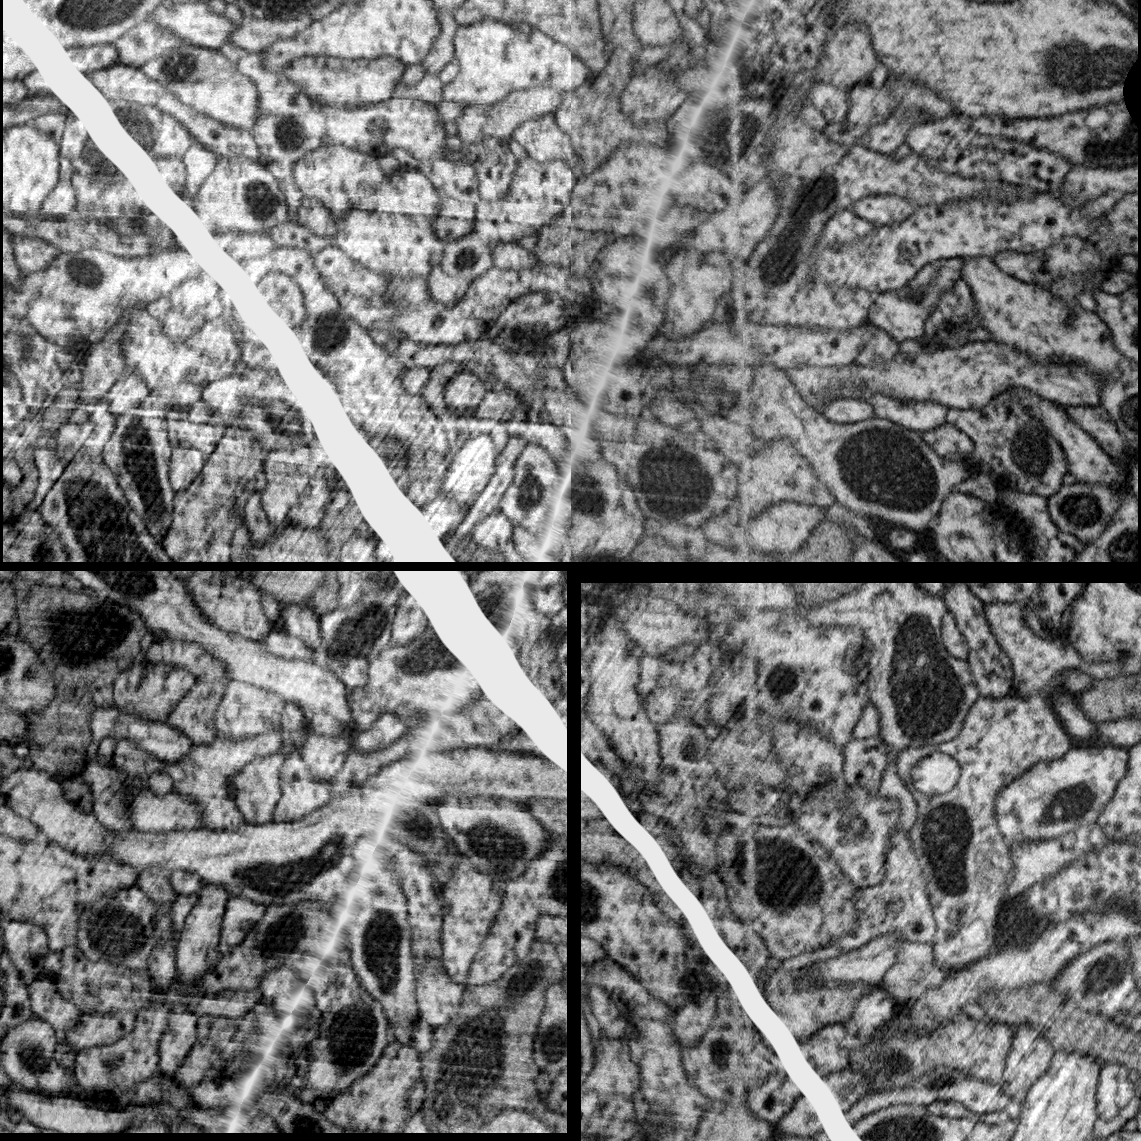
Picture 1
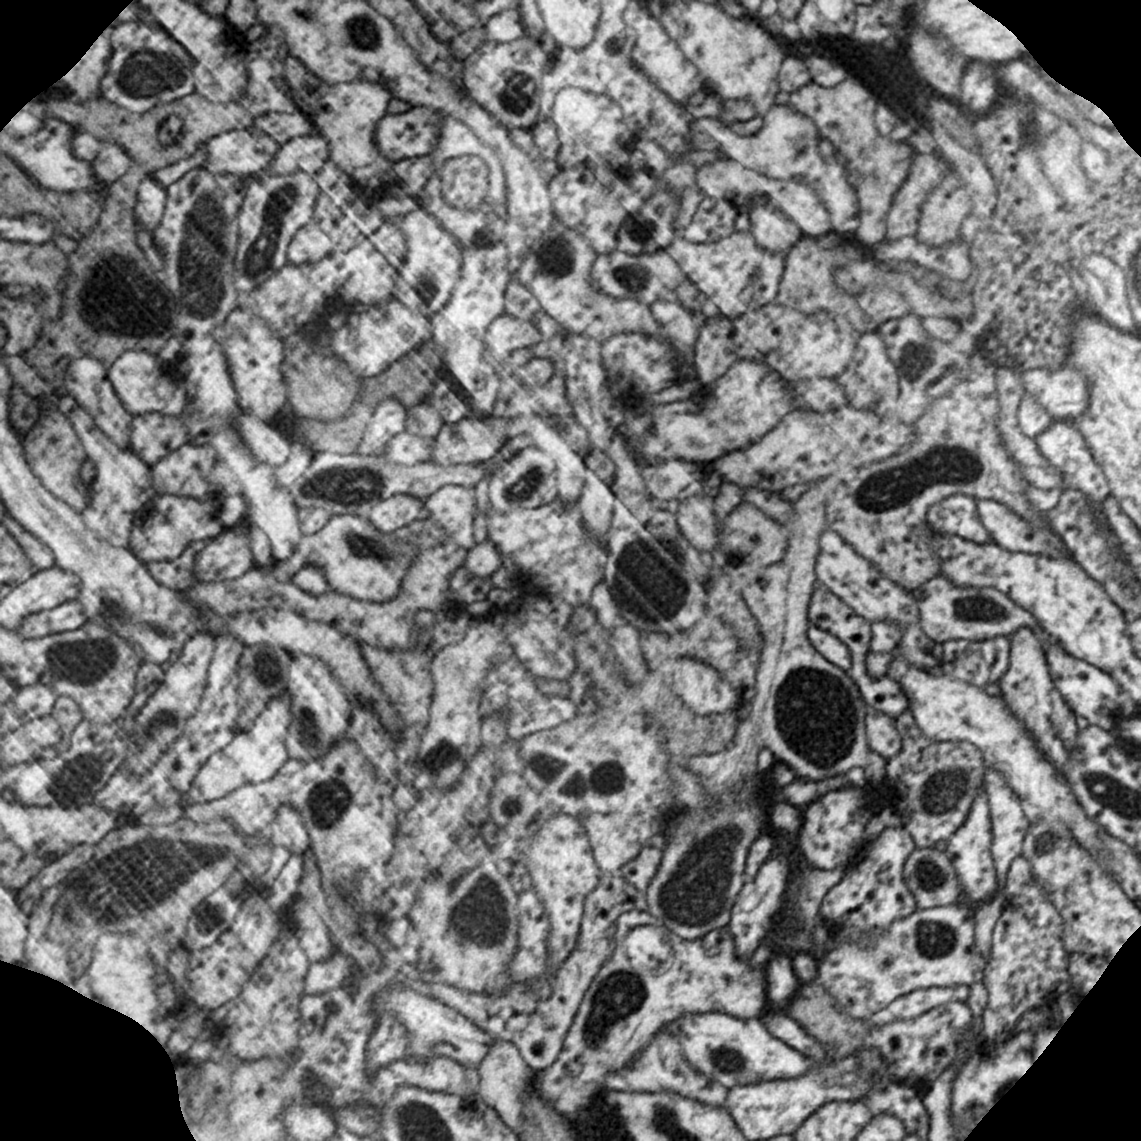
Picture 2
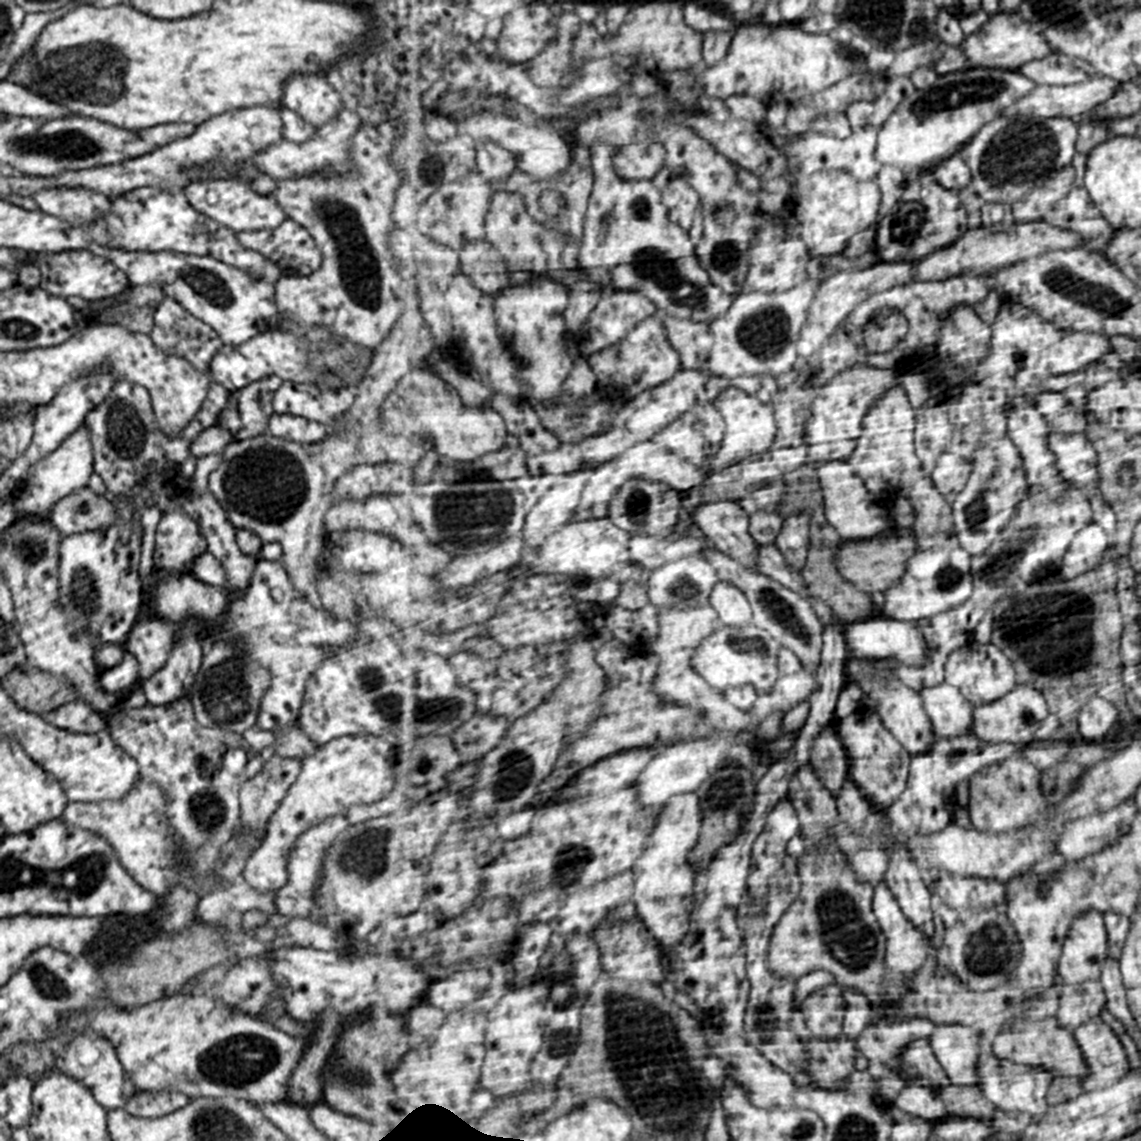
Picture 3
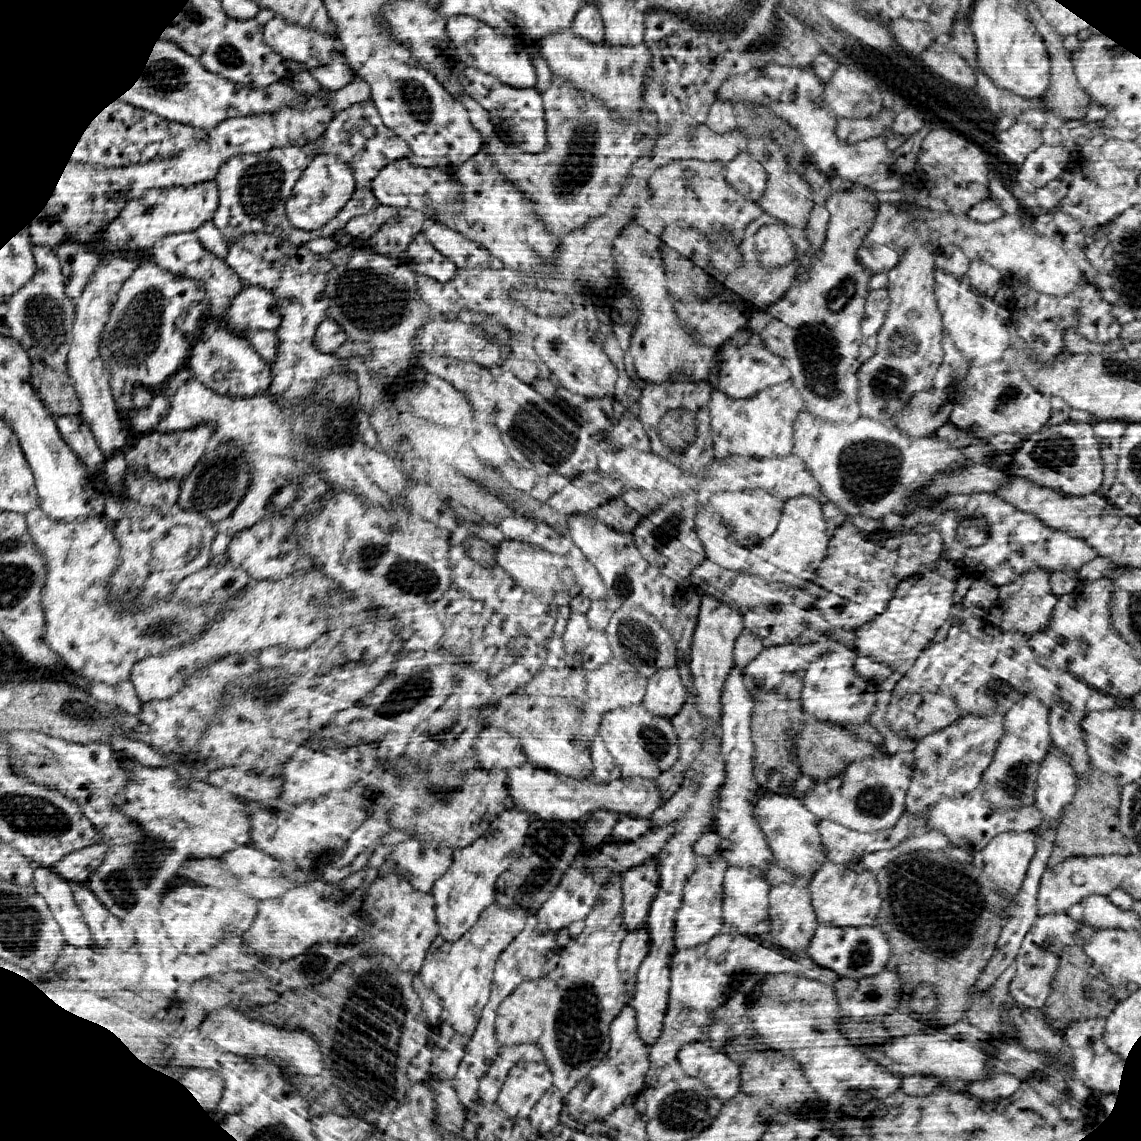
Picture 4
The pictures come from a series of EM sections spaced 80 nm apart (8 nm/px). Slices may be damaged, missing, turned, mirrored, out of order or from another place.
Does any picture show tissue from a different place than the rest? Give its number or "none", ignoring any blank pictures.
none

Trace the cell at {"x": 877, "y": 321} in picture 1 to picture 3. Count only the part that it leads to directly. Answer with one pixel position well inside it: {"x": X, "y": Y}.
{"x": 225, "y": 298}

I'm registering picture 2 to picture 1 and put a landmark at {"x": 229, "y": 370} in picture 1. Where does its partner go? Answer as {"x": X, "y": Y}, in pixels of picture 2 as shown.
{"x": 409, "y": 202}

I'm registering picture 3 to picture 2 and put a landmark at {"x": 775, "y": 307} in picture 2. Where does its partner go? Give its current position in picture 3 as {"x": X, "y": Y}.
{"x": 571, "y": 226}

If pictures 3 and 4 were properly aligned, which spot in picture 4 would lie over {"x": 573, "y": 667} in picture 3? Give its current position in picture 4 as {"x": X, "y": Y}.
{"x": 521, "y": 625}

